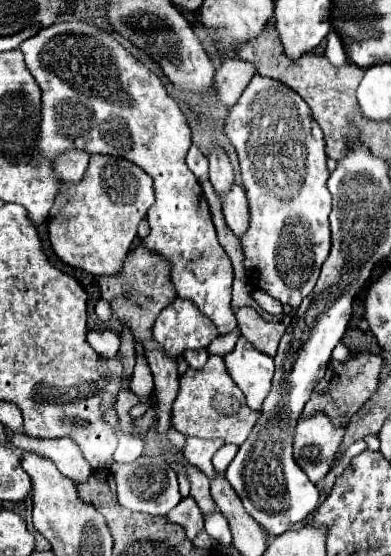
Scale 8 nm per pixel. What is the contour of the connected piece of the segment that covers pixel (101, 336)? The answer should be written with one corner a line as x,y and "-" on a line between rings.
89,331
87,341
97,351
97,355
105,359
115,357
119,351
119,335
113,331

